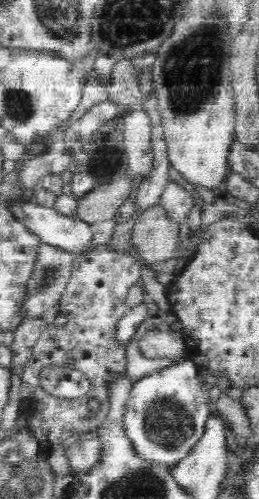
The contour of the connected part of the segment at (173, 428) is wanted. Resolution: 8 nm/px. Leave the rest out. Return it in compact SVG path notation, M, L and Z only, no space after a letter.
M185 358L150 376L145 376L131 386L126 400L123 425L124 435L130 439L138 458L154 463L154 466L172 468L178 461L188 456L204 436L207 420L214 414L213 408L192 398L184 402L176 394L188 392L190 386L196 386L194 382L198 380L200 369L194 361Z

